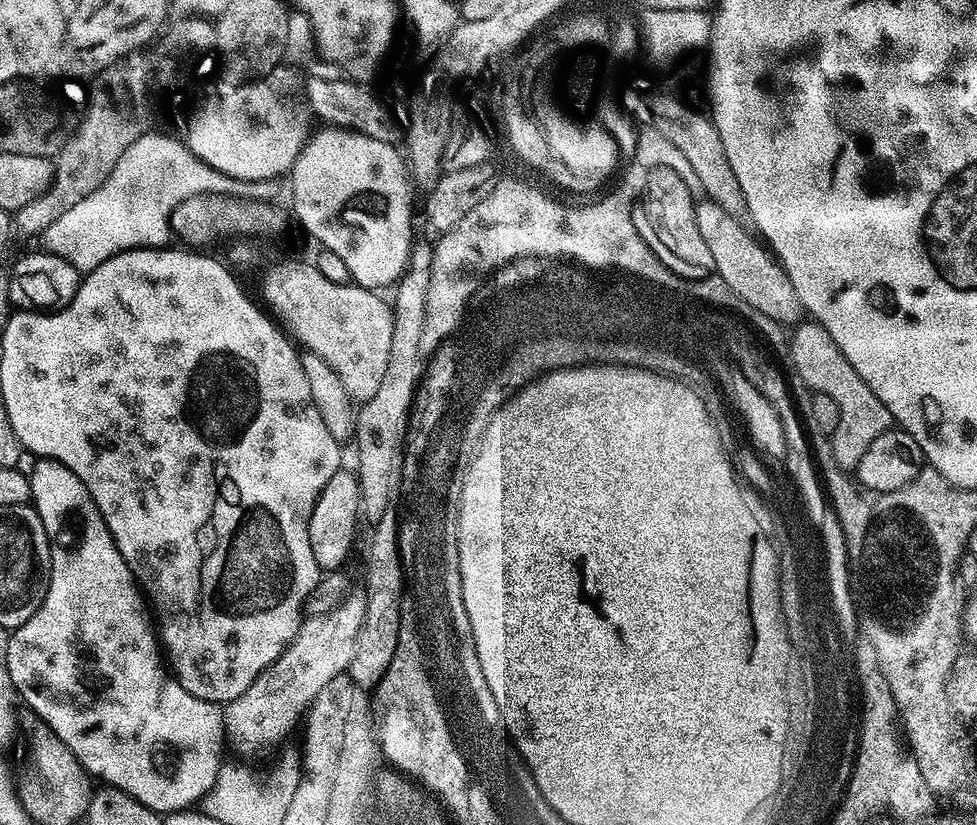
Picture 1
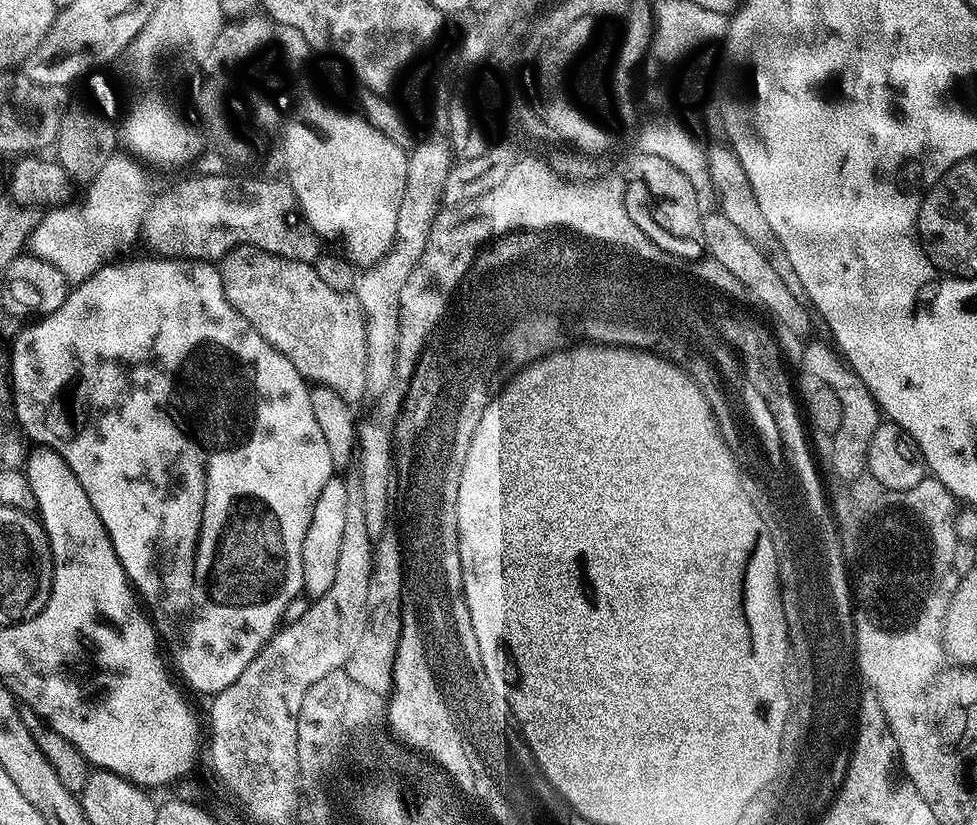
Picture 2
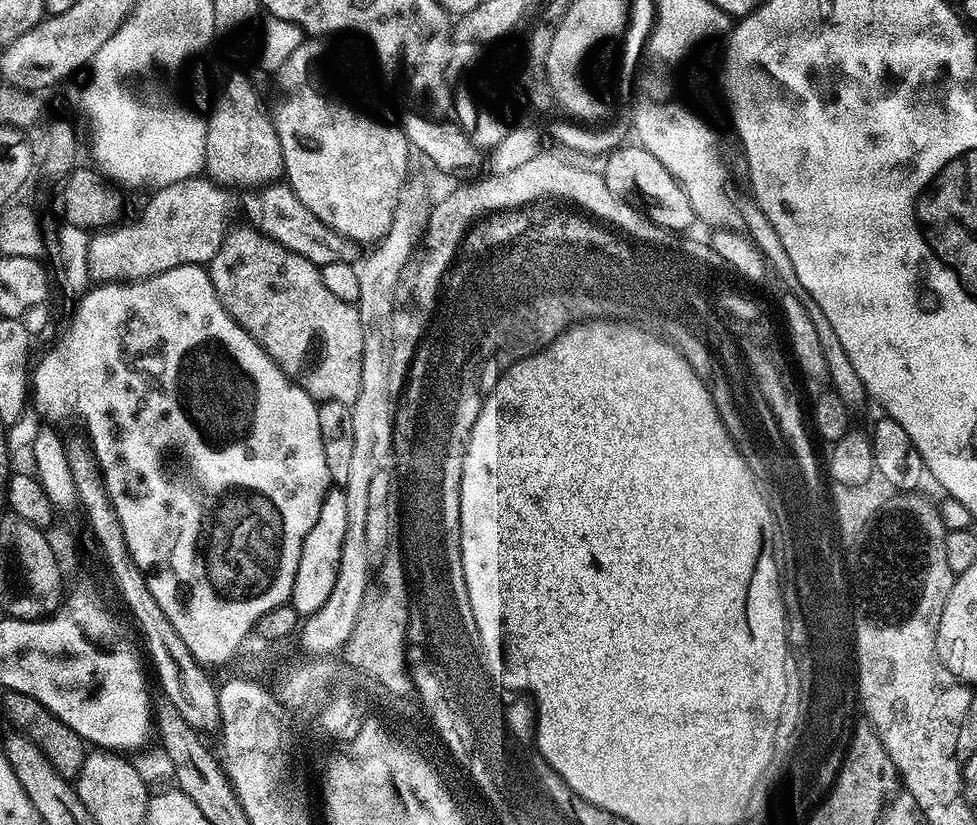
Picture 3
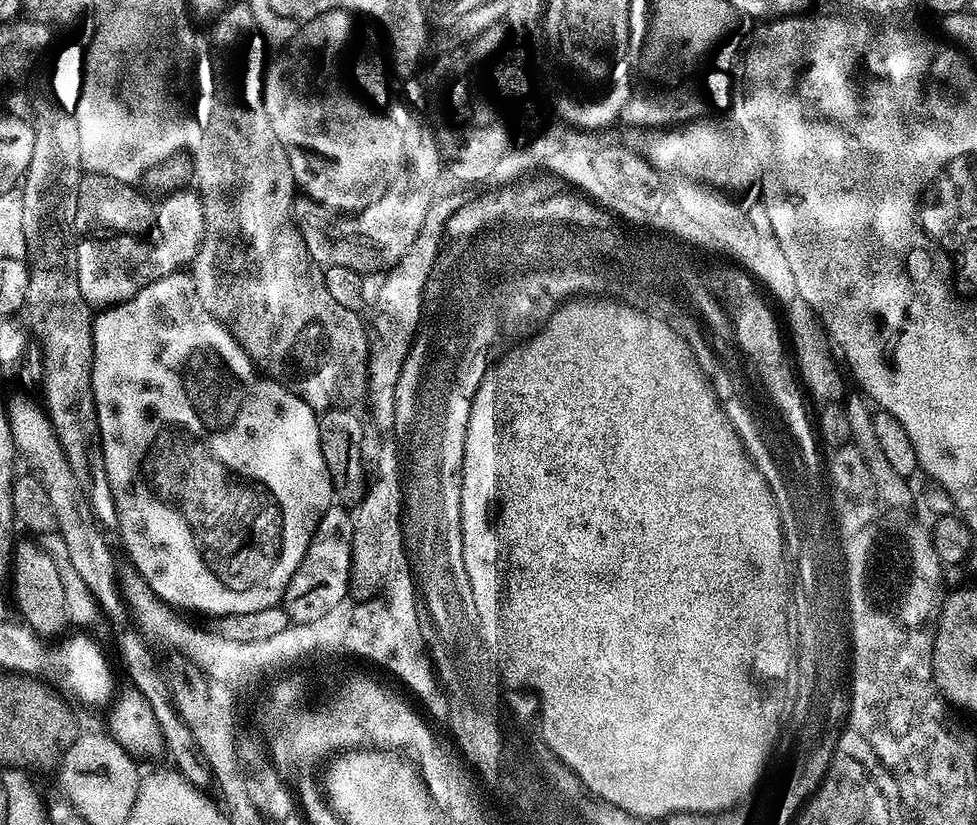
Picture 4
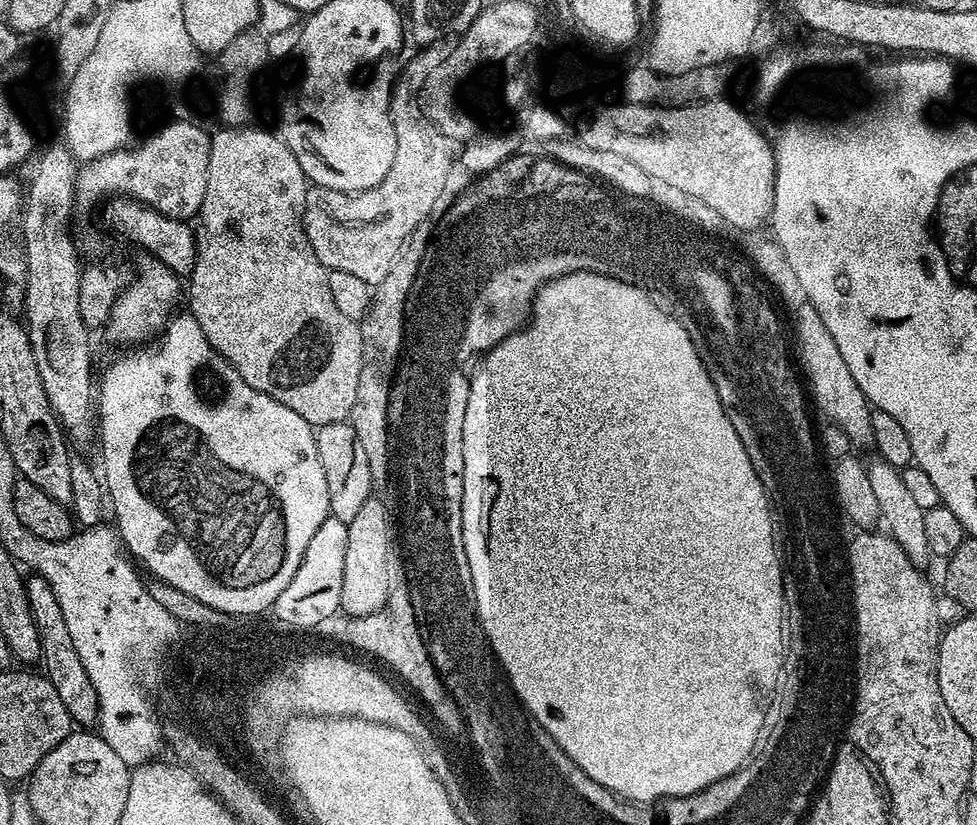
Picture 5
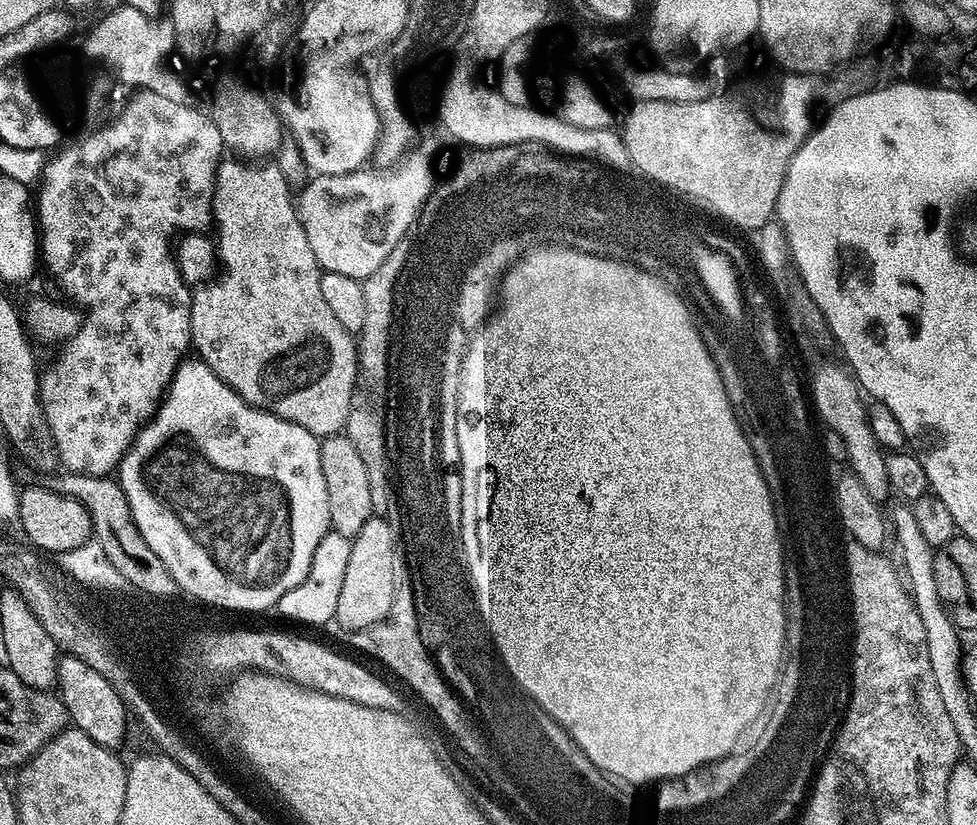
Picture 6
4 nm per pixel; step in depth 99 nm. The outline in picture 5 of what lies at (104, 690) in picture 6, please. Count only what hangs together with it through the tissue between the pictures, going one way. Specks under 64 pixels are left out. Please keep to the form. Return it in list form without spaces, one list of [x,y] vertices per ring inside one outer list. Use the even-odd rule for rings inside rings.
[[[29,575],[24,589],[30,602],[30,612],[34,614],[36,625],[40,627],[40,654],[48,681],[54,686],[54,690],[58,690],[58,698],[62,698],[62,703],[65,704],[66,710],[70,710],[72,719],[77,725],[95,725],[99,717],[99,696],[90,678],[87,677],[85,667],[79,661],[77,651],[74,650],[70,632],[66,628],[64,606],[59,604],[46,577]]]

